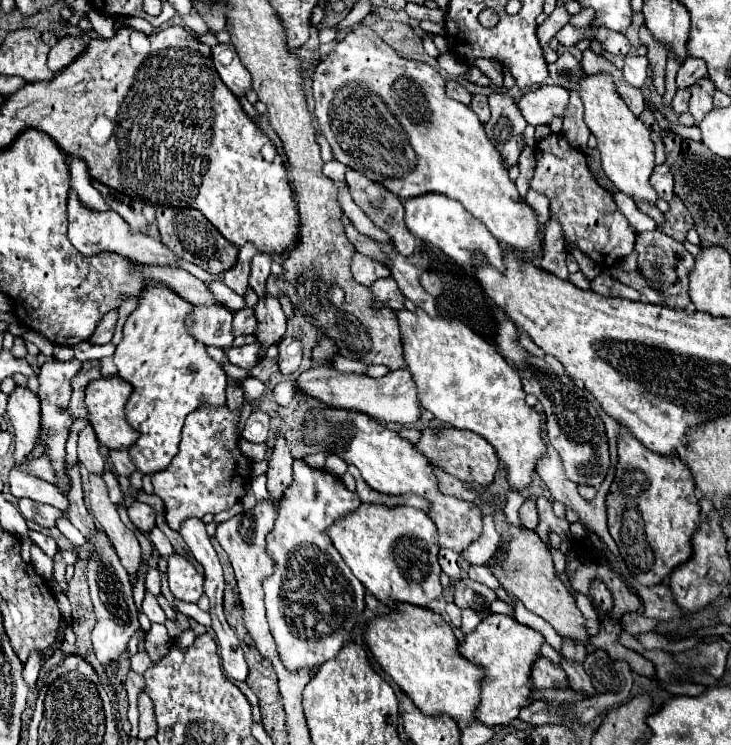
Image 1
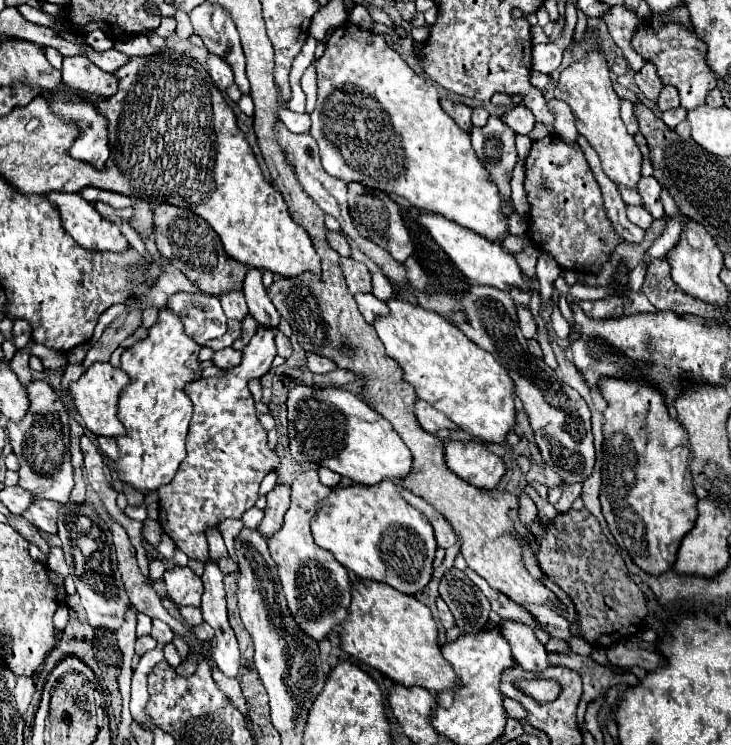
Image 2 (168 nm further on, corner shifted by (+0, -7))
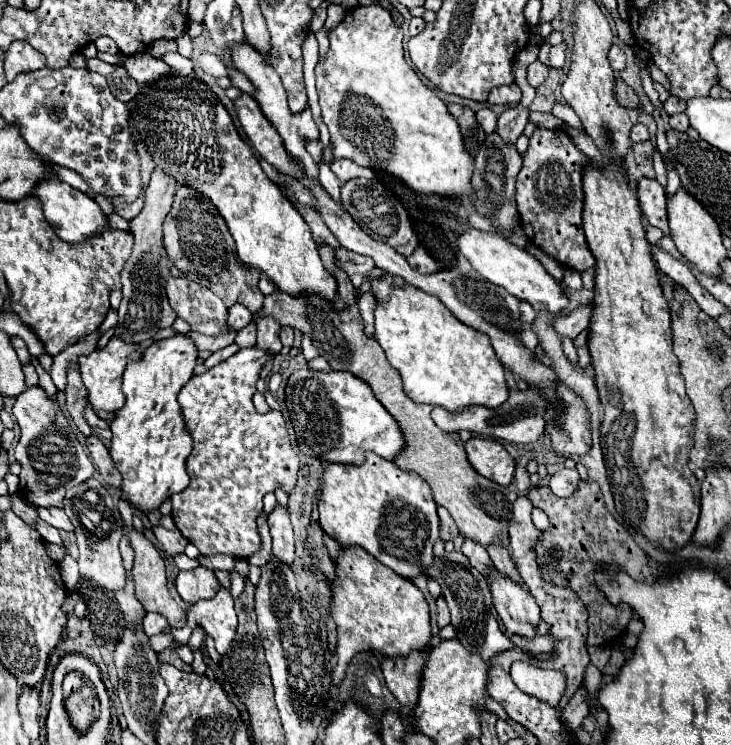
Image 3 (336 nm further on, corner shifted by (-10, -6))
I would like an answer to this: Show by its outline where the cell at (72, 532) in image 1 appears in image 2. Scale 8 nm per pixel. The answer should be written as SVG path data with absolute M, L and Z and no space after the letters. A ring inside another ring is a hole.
M58 546L50 548L50 556L48 556L48 568L58 576L58 580L64 580L69 575L70 570L68 564L64 562L64 552Z

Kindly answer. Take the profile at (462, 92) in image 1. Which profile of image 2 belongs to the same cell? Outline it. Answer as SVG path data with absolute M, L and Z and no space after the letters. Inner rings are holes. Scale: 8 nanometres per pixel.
M442 98L440 104L442 104L442 110L444 110L446 114L450 114L450 118L454 118L454 122L458 122L458 126L460 126L462 130L466 130L466 132L472 130L472 122L470 122L472 108L464 106L464 104L456 104L456 102L448 100L448 98Z

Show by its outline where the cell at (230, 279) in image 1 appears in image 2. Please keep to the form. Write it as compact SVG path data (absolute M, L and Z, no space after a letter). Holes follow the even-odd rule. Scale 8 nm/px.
M230 292L230 294L222 296L220 302L222 302L222 310L224 310L226 318L230 318L230 320L242 320L248 314L242 292Z

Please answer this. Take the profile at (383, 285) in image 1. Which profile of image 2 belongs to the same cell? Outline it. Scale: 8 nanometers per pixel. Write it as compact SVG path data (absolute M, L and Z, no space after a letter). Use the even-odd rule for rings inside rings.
M370 292L368 294L358 294L358 296L354 296L354 300L356 300L358 310L362 312L362 316L368 324L372 324L376 316L386 316L388 314L388 306Z

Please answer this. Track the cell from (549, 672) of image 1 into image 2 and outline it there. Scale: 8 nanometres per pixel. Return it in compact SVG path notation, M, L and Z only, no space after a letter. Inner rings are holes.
M502 620L500 630L512 648L514 660L524 670L538 670L540 672L540 670L548 668L548 652L544 650L544 644L536 638L536 634L530 626L518 624L512 620Z

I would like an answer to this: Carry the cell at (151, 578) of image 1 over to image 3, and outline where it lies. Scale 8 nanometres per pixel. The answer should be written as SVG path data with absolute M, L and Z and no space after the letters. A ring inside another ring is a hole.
M218 554L210 557L204 557L200 555L198 557L198 561L201 566L207 567L214 571L224 570L231 572L235 564L235 558L223 554Z

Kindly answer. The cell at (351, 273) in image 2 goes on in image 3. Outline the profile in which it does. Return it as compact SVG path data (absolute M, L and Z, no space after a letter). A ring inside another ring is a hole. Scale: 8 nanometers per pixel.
M344 247L336 249L336 265L348 273L352 285L358 289L362 285L362 281L372 273L372 269L376 267L372 259L364 257L364 255L356 255Z

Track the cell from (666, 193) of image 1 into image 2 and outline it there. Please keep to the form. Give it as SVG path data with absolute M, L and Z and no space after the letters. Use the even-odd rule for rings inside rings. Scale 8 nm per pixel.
M654 176L650 178L642 178L638 182L638 194L642 198L642 208L646 208L654 220L662 218L664 216L664 208L662 208L662 202L660 202L660 184Z

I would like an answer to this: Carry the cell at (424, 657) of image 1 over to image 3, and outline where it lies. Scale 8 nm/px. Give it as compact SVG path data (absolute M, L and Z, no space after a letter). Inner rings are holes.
M354 547L342 549L336 567L332 617L338 625L338 665L332 673L332 695L336 695L336 685L356 653L378 651L388 657L408 657L412 651L424 653L432 641L430 607L412 581L396 575L366 551Z

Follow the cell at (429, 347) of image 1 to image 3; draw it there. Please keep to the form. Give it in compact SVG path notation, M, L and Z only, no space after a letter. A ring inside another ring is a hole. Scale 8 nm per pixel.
M384 275L382 279L372 281L374 297L378 299L376 307L376 333L380 347L386 351L388 363L400 373L404 381L404 391L416 401L416 403L428 403L428 405L440 405L450 413L458 413L466 407L488 407L496 409L500 407L508 395L508 383L504 377L504 367L496 359L494 347L490 339L478 331L472 331L464 327L434 295L428 295L424 291L416 291L402 279L392 279L392 275Z

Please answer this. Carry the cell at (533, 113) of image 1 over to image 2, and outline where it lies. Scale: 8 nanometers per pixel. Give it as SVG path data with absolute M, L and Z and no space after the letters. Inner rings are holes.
M518 104L518 106L510 108L508 114L504 112L500 118L502 118L502 122L508 124L516 134L528 134L528 132L534 128L534 124L536 124L536 118L532 116L532 112L530 112L524 104Z

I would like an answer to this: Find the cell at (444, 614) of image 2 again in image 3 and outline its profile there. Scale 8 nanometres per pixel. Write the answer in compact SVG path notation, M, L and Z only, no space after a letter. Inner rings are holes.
M440 595L438 601L436 601L436 613L438 613L438 627L446 627L450 625L450 611L448 611L448 605L446 605L446 599Z

